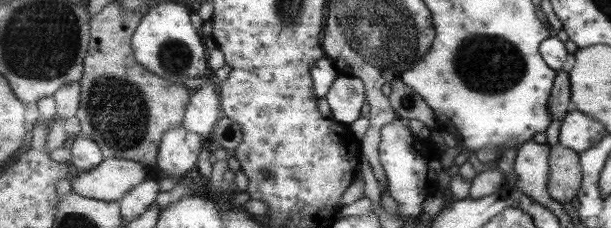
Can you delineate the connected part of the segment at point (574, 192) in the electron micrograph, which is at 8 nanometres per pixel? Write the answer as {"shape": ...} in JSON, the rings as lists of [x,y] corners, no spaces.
{"shape":[[[558,143],[552,147],[550,166],[552,176],[550,176],[549,190],[553,198],[562,203],[570,203],[573,198],[579,198],[584,184],[580,153]]]}

